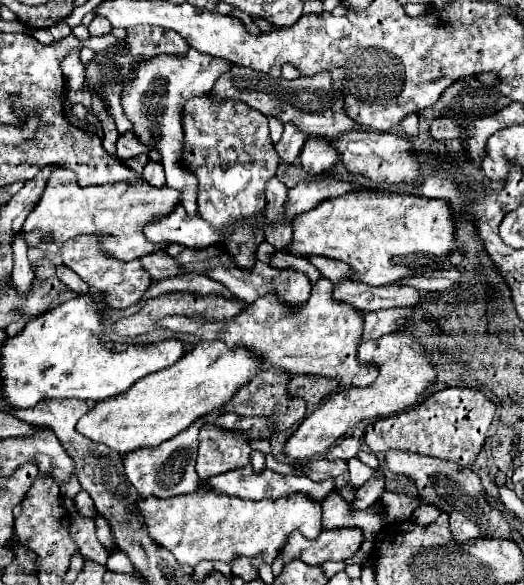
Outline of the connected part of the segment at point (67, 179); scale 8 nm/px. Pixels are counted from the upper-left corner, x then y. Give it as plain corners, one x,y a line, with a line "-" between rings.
58,167
52,171
46,191
34,211
28,215
26,223
22,225
24,239
28,247
38,247
42,243
56,245
58,249
68,239
80,237
80,235
100,235
102,237
102,249
108,251
108,255
122,259
122,261
134,261
150,253
164,251
168,243
152,243
144,239
144,227
154,223
156,219
164,219
174,211
174,207
180,205
180,191
162,185
152,187
144,179
138,179
134,183
108,183
108,185
88,185
80,187
76,181
76,175
66,169

